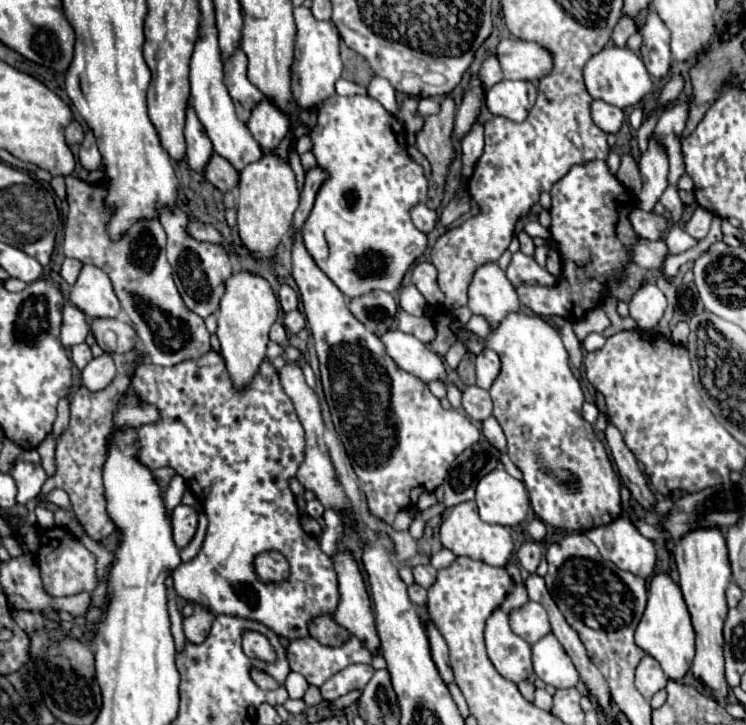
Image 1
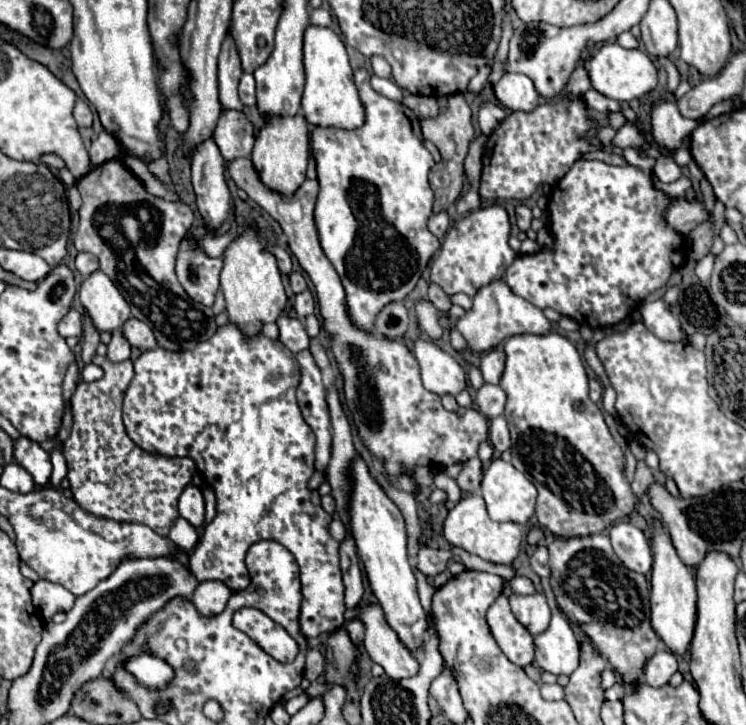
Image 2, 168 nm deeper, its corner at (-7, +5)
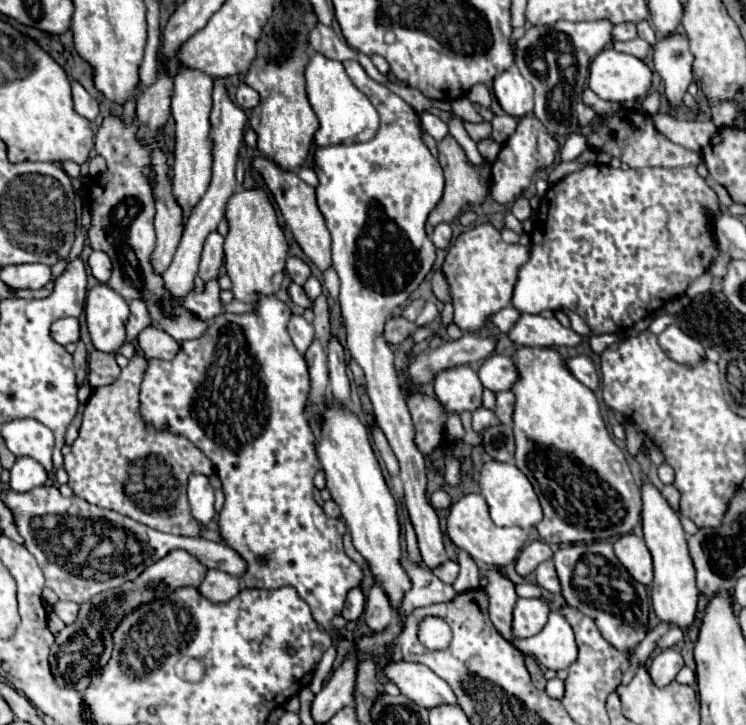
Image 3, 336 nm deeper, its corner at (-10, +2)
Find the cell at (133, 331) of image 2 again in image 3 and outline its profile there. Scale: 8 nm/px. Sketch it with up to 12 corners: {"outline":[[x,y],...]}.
{"outline":[[158,327],[138,335],[144,357],[172,359],[178,343]]}

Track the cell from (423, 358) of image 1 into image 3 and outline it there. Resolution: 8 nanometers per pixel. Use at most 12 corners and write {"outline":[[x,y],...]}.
{"outline":[[468,365],[436,373],[448,411],[480,407],[482,383]]}

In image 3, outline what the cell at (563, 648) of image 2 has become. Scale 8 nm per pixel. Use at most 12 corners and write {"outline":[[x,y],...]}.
{"outline":[[558,611],[538,635],[516,639],[554,671],[578,655],[574,631]]}

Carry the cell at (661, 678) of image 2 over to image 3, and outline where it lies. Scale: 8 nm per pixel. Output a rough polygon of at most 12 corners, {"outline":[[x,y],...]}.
{"outline":[[674,649],[656,653],[648,673],[658,687],[674,681],[684,659]]}

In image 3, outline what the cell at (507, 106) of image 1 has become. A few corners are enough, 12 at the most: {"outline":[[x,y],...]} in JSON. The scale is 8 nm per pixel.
{"outline":[[516,67],[494,77],[494,95],[512,117],[530,115],[534,89]]}

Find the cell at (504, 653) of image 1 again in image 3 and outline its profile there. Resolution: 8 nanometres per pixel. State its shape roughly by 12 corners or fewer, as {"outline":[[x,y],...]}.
{"outline":[[498,571],[484,591],[490,597],[490,621],[504,639],[514,641],[514,583]]}

